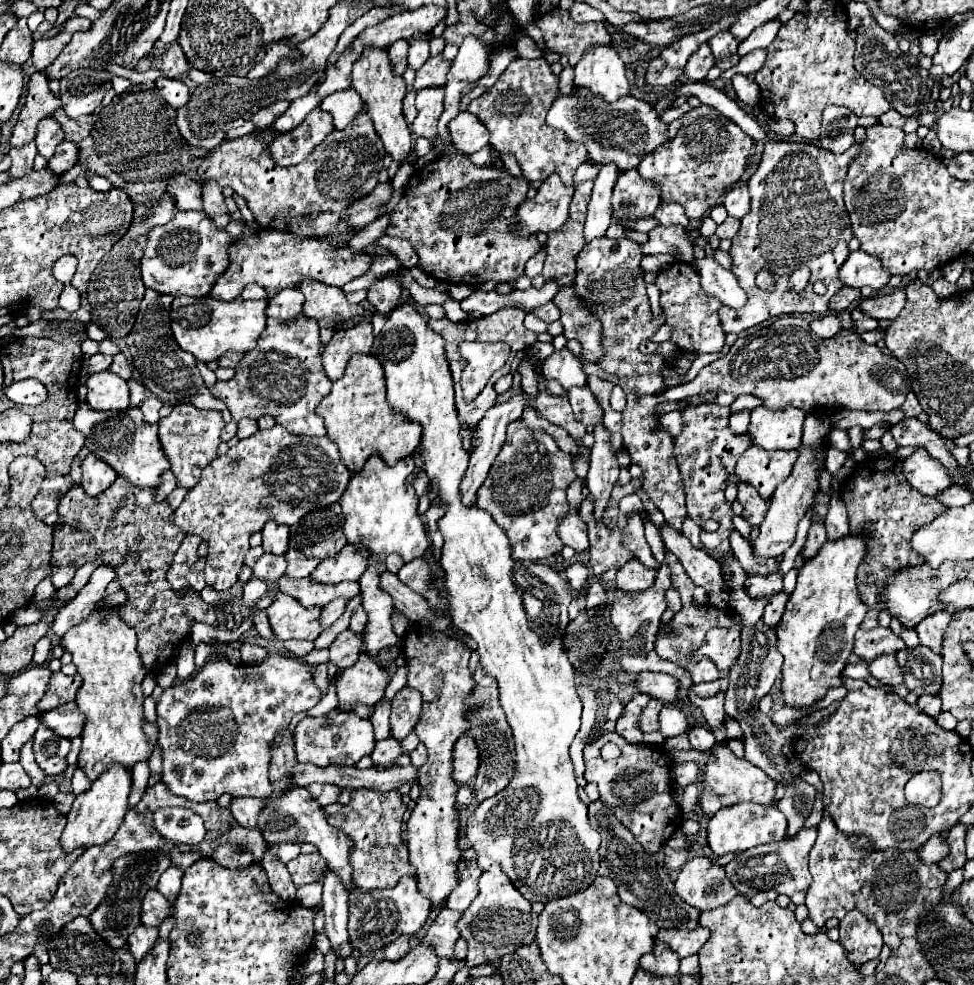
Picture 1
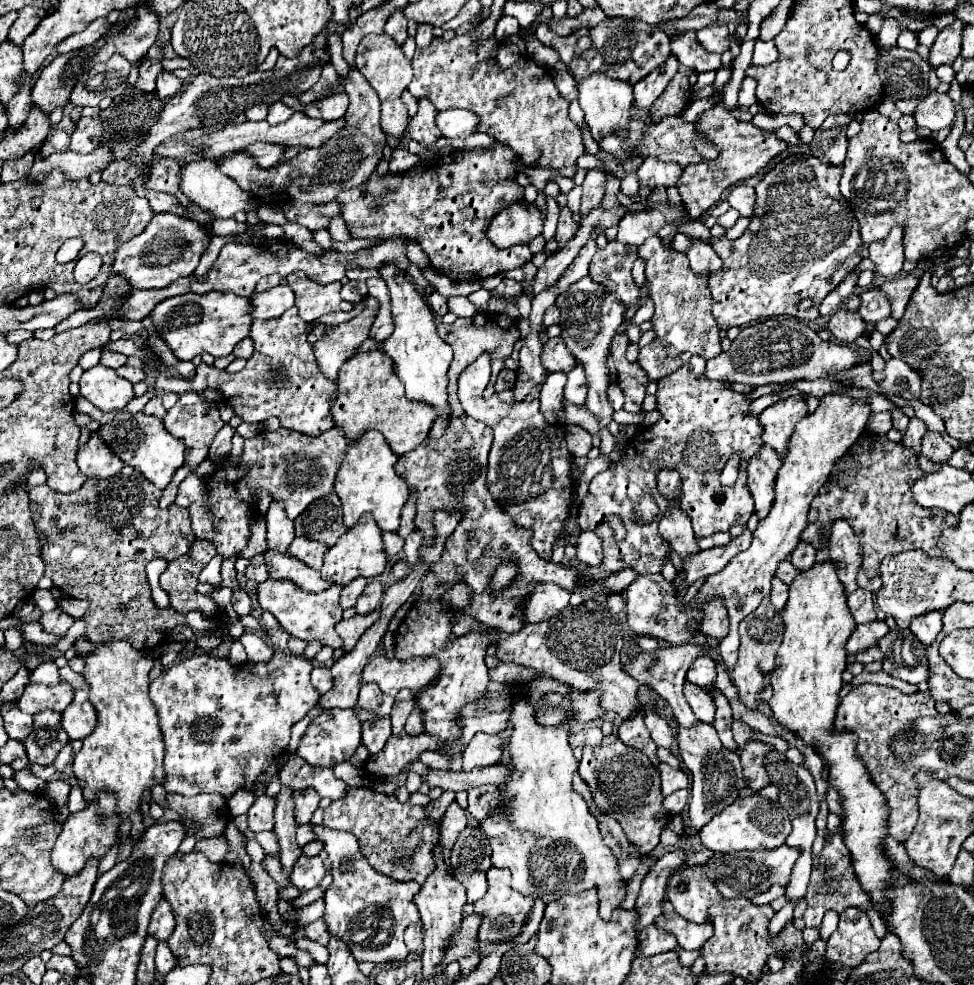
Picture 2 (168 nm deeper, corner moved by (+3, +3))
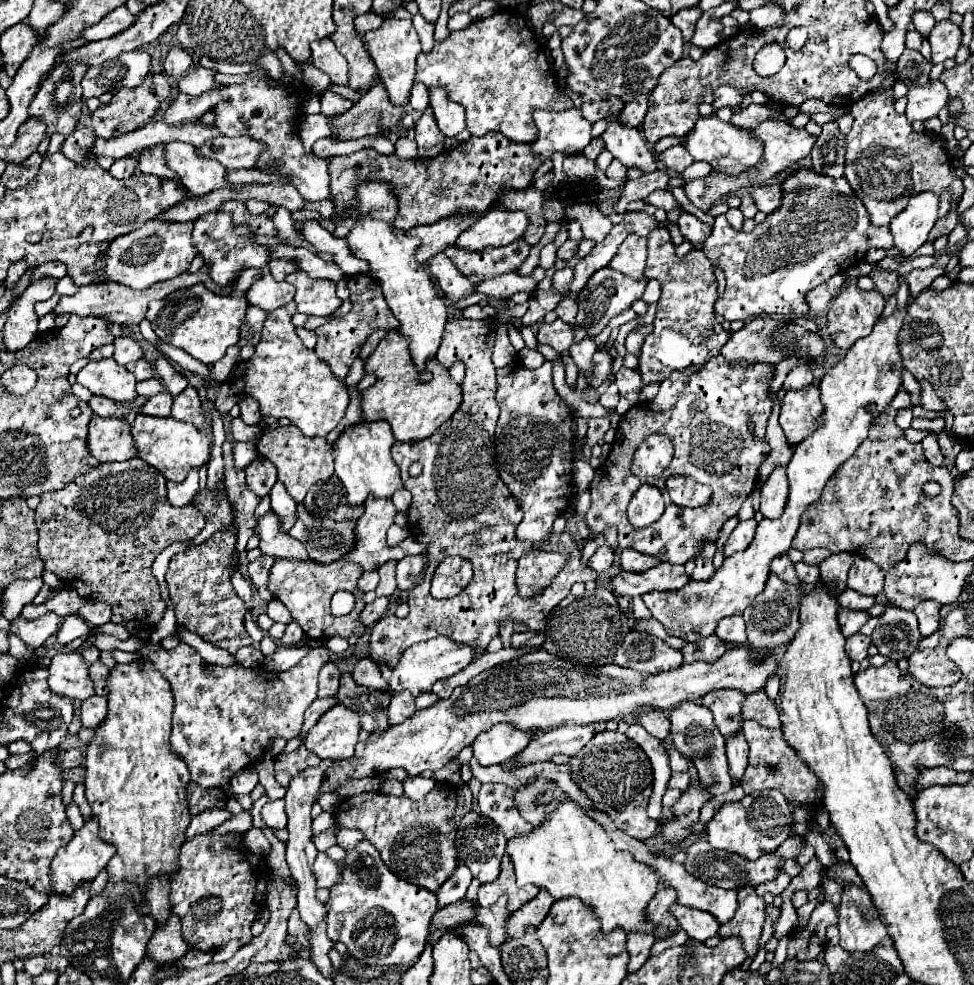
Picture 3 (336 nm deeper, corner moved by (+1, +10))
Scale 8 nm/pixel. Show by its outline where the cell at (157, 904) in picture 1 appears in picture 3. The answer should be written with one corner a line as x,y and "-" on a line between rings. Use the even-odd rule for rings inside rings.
170,915
170,919
164,923
164,927
156,927
150,943
148,943
148,955
160,963
174,963
188,951
188,945
182,939
180,933
180,919
178,915

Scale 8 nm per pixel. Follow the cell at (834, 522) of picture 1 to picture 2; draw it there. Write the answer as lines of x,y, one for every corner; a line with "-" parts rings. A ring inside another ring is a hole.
840,520
834,522
832,534
830,534
830,558
838,568
838,578
844,584
846,592
856,592
858,590
858,570
862,568
862,548
860,540
850,528
848,522

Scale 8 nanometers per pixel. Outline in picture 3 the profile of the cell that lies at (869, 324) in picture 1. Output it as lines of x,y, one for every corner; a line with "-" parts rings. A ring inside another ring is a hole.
876,269
870,273
872,281
876,283
876,289
882,293
882,297
888,301
892,295
896,295
898,291
898,275
896,273
890,273
890,271
882,271
882,269

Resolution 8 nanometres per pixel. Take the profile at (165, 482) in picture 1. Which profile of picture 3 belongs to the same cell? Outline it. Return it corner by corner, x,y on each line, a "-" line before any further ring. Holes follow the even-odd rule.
188,471
182,483
168,483
168,503
174,507
184,507
192,501
198,491
198,471

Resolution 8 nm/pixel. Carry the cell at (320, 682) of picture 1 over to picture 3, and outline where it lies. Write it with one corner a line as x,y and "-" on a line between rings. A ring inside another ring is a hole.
328,661
322,669
320,669
320,679
318,679
318,697
332,697
338,693
338,685
340,685
340,669

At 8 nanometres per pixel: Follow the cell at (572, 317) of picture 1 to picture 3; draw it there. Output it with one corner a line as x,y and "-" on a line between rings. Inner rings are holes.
604,267
604,269
596,271
596,273
588,279
588,283
586,283
586,287
580,291
580,295
576,297
576,303
578,303
576,327
584,329
584,331
586,331
586,337
594,339
594,337
610,323
612,317
616,317
616,315
620,315
622,311
630,309
632,303
642,297
644,289
646,289
646,279
644,279
644,277
640,277
640,279
634,281
634,279
630,279
630,277
614,271
614,269
610,269
610,267

